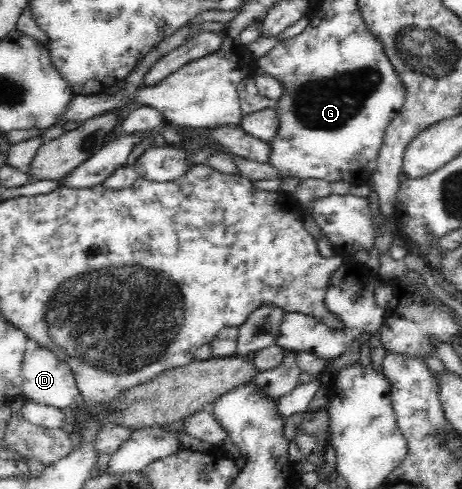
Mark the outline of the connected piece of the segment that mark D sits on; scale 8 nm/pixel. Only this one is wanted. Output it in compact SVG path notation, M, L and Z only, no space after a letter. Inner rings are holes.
M27 350L23 357L22 375L25 399L63 410L74 407L78 388L73 371L49 350Z

